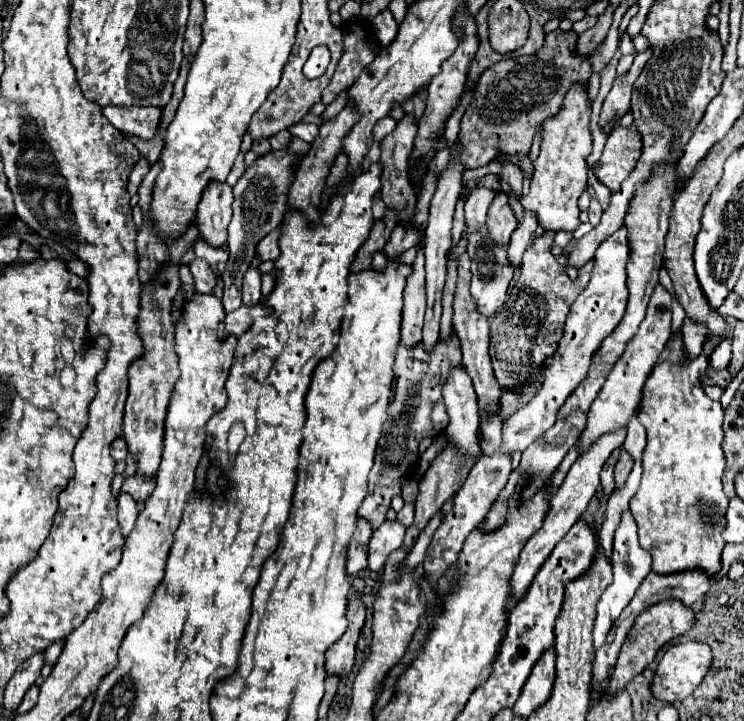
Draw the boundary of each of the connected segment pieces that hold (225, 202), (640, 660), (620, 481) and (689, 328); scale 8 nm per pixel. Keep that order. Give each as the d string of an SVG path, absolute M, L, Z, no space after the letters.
M209 183L197 207L197 227L201 237L219 247L227 241L227 225L231 221L233 187L229 183Z
M665 599L661 603L655 603L653 607L645 609L633 629L629 631L627 635L627 641L623 643L623 649L621 649L621 655L619 655L619 661L613 669L613 677L609 681L609 689L611 693L617 693L617 691L623 691L627 687L627 683L637 677L639 673L643 673L645 667L649 667L653 663L653 659L657 657L657 651L669 643L671 639L679 637L679 635L685 635L689 631L689 627L693 627L693 609L691 607L685 607L681 601L675 601L675 599Z
M621 451L621 457L619 457L617 465L615 465L615 487L617 487L617 489L625 485L625 479L627 479L627 475L631 473L631 469L633 469L633 459L631 459L631 455L629 455L627 451Z
M687 319L683 321L683 343L685 343L685 351L689 357L697 357L703 349L703 343L705 343L705 325L701 323L687 323Z

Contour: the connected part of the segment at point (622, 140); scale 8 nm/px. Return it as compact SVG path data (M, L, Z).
M613 127L613 131L607 135L607 143L603 149L603 155L597 165L593 165L593 171L597 179L611 189L611 193L619 191L621 183L629 173L633 171L637 159L641 155L641 137L637 129L631 127Z

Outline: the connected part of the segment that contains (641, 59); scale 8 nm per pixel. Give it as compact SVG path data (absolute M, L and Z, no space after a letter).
M651 49L643 51L643 53L637 53L631 69L623 75L619 75L613 83L613 89L609 91L609 95L605 97L605 103L603 103L603 111L601 111L601 119L599 119L599 125L607 131L607 123L617 115L617 117L623 117L627 111L629 111L629 101L631 101L631 91L633 91L633 83L635 79L639 77L639 73L643 71L645 63L649 61L651 57Z

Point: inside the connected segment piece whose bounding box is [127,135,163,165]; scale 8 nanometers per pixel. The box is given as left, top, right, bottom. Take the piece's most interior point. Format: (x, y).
(152, 149)

